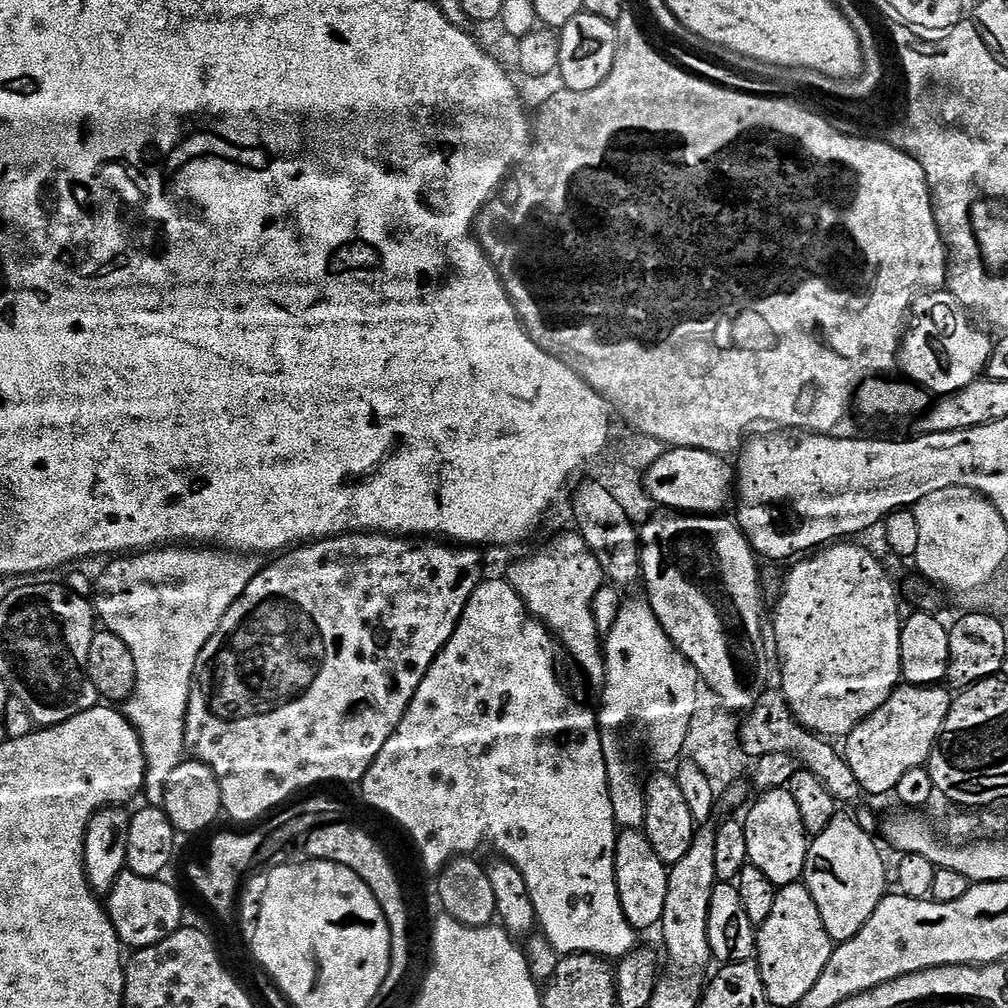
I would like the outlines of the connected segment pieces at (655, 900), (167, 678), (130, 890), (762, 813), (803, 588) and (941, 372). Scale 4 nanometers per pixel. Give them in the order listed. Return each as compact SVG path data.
M621 831L616 837L616 885L622 914L633 928L655 929L662 918L666 906L666 886L668 885L669 865L654 854L654 846L645 838L643 831Z
M162 546L120 556L107 564L109 565L100 576L97 575L94 582L94 607L99 623L107 631L122 638L130 654L134 654L136 681L134 690L127 700L123 701L122 711L132 723L132 729L135 730L142 746L145 770L143 791L146 796L148 792L147 803L160 806L164 803L164 791L166 782L170 782L170 774L174 774L174 770L186 756L184 727L198 654L202 654L206 642L210 642L214 630L218 630L222 618L226 618L230 606L238 602L246 586L260 572L262 562L256 556L244 557L217 548Z
M127 868L119 874L106 896L106 911L121 943L130 950L139 950L164 941L179 929L184 920L184 906L179 892L159 877L134 874Z
M787 787L761 791L756 797L756 801L751 801L752 809L744 820L744 848L748 851L746 860L758 866L758 870L762 870L762 874L766 874L766 878L770 878L779 890L797 883L803 877L810 837L802 826L798 806Z
M833 542L819 550L813 551L810 558L800 558L791 565L792 569L788 572L788 577L784 580L784 589L780 592L780 601L776 604L776 621L771 621L770 628L776 631L776 652L780 655L780 685L778 685L779 691L782 693L785 703L788 704L789 711L795 717L796 723L800 725L801 728L807 730L809 733L815 734L817 736L823 736L825 738L836 738L832 736L840 736L839 738L847 737L848 733L854 731L854 729L860 725L861 721L869 715L869 713L880 708L882 702L886 700L888 695L890 695L895 688L901 683L902 677L900 674L900 629L902 627L902 615L900 616L900 600L896 597L896 588L892 585L892 580L888 577L888 572L883 568L882 565L876 561L876 556L872 552L867 552L862 545L856 544L860 542Z
M928 290L917 295L912 302L904 335L900 341L899 371L904 371L909 377L904 376L917 388L924 389L929 394L937 394L939 397L952 395L970 386L972 382L985 375L985 368L991 360L994 345L993 338L988 337L979 326L981 327L967 311L958 307L956 299L947 291Z

